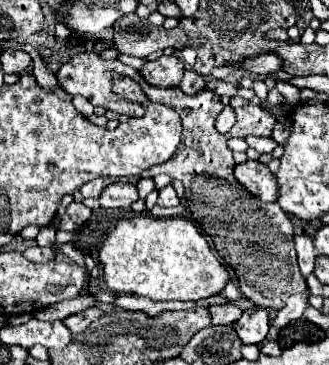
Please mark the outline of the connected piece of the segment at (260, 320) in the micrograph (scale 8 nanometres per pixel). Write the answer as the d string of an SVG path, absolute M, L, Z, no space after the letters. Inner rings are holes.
M248 308L232 328L244 344L260 344L268 334L268 314L264 308Z

